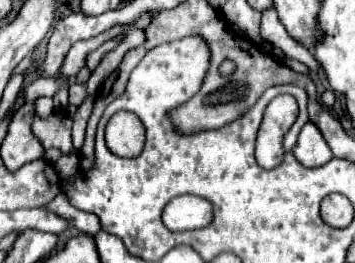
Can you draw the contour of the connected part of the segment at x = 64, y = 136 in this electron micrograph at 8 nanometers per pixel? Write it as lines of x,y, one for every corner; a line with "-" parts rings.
53,111
47,119
35,115
33,119
33,135
41,141
43,149
59,149
61,153
69,153
71,147
71,117
67,111

